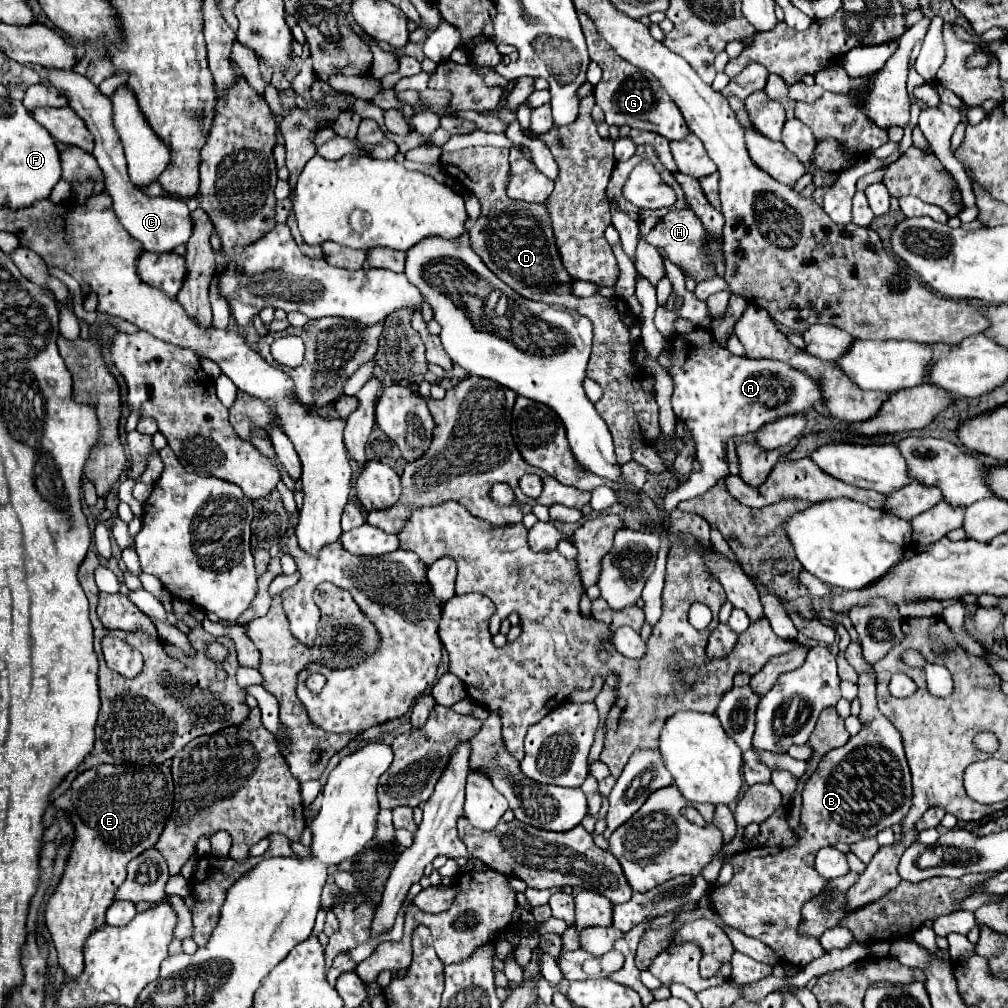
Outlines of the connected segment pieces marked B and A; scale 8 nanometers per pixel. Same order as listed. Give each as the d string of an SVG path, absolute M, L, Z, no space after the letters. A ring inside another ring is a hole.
M862 672L858 686L858 700L862 704L858 718L862 730L844 746L830 750L806 782L802 792L802 818L794 828L798 844L746 848L740 854L728 856L726 860L734 866L734 878L728 884L714 886L708 894L714 910L728 926L746 936L760 938L778 952L784 962L796 968L804 968L824 954L824 948L816 938L798 934L804 902L822 894L828 886L828 882L814 872L812 862L816 852L838 842L854 844L874 838L882 828L900 824L912 804L912 782L902 738L876 706L876 678ZM764 920L772 920L774 924L768 926Z
M702 328L674 340L672 368L668 372L674 380L672 408L694 436L696 460L702 464L702 470L690 474L690 480L684 486L678 486L664 496L662 508L666 514L670 514L682 500L700 496L718 480L730 476L728 464L724 462L724 444L730 436L748 434L782 416L806 412L816 400L822 400L820 384L814 378L778 360L734 356Z

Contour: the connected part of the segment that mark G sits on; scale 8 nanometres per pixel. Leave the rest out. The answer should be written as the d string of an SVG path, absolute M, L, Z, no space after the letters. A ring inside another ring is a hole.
M578 12L578 20L580 20L580 26L582 26L586 42L588 42L590 58L602 68L602 80L594 88L594 96L596 96L598 106L604 110L606 124L618 126L618 128L630 126L630 128L650 130L650 132L666 136L668 140L686 138L690 134L690 130L682 118L682 112L678 110L674 100L670 100L670 96L666 96L666 90L658 84L658 80L654 76L650 76L650 72L642 72L642 70L634 68L630 62L622 60L606 44L606 40L602 40L602 36L598 34L596 24L594 24L594 20L590 20L590 16L586 16L584 12Z

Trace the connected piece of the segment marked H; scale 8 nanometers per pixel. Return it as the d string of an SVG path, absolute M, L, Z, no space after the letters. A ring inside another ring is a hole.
M684 208L684 210L670 210L664 218L660 218L660 222L646 234L646 236L640 236L642 240L646 240L648 244L652 246L658 246L658 248L664 248L668 258L680 266L688 276L692 276L696 282L702 282L702 280L708 280L712 276L716 276L716 270L712 266L712 260L708 256L708 252L702 248L704 246L704 240L708 238L704 226L700 224L698 216L694 214L692 208Z

